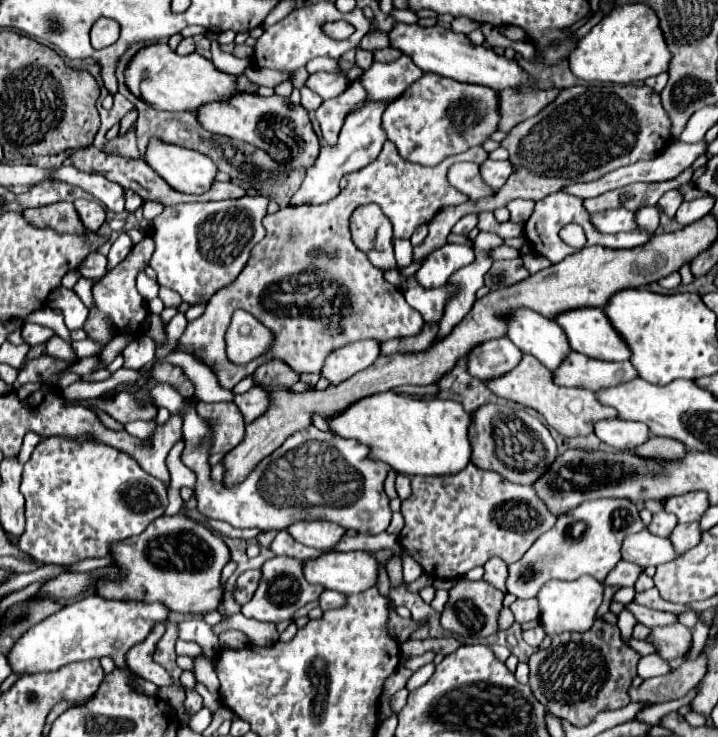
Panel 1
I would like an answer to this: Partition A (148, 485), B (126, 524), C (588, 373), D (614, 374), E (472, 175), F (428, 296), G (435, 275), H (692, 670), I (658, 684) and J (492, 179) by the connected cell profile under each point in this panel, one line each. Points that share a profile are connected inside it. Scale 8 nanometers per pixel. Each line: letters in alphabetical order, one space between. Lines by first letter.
A B
C D
E
F
G
H I
J

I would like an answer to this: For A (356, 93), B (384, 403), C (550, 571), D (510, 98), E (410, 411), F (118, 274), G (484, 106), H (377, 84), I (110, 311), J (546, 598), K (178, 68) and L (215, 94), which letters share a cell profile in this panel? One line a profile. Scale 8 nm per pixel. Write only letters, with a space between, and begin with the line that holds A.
A
B E
C
D
F I
G
H
J
K L

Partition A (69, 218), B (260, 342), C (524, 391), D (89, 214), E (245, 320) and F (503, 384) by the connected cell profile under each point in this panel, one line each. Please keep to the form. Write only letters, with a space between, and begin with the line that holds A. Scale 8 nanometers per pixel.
A
B E
C F
D

